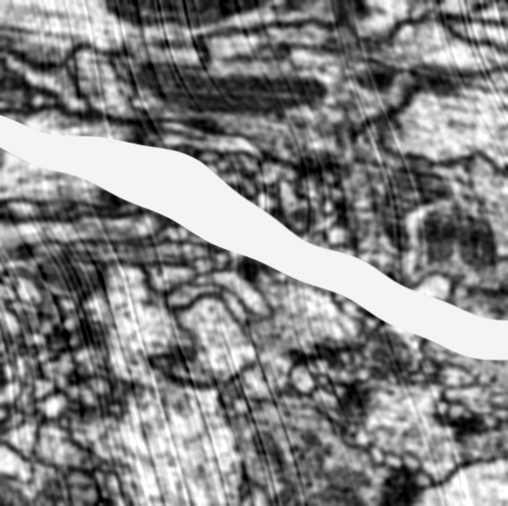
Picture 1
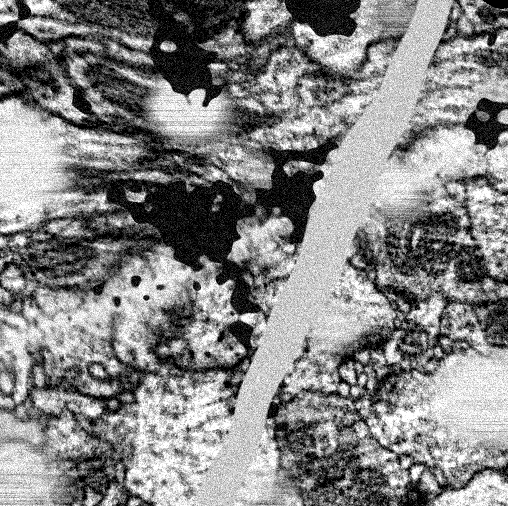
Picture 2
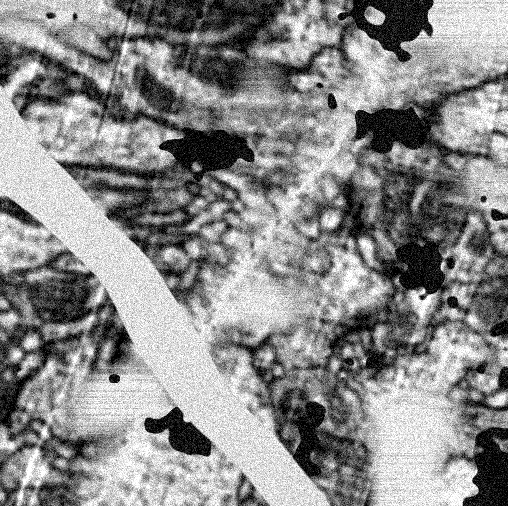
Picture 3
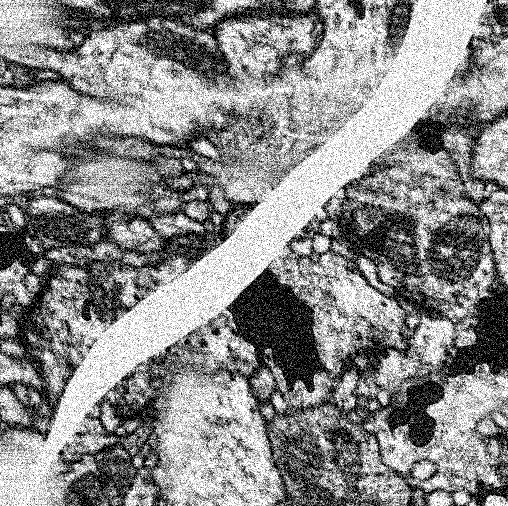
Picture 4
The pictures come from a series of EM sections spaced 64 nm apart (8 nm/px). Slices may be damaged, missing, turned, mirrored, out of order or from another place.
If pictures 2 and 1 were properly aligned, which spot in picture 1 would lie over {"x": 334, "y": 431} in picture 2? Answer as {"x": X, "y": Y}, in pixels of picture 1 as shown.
{"x": 298, "y": 435}

